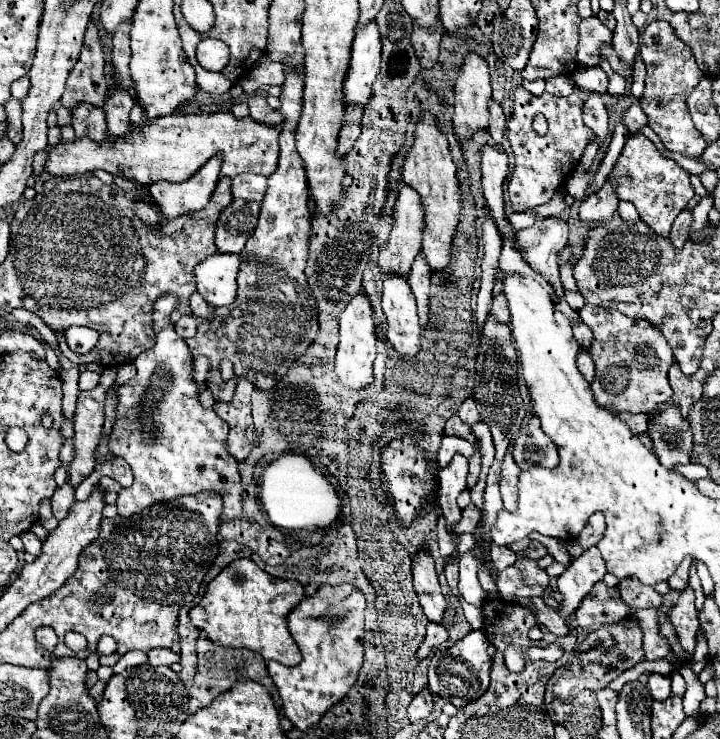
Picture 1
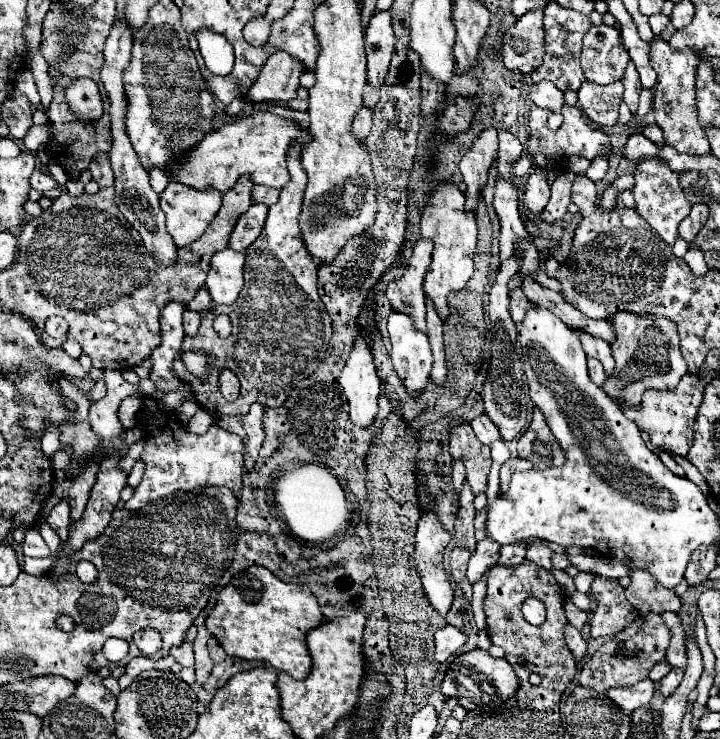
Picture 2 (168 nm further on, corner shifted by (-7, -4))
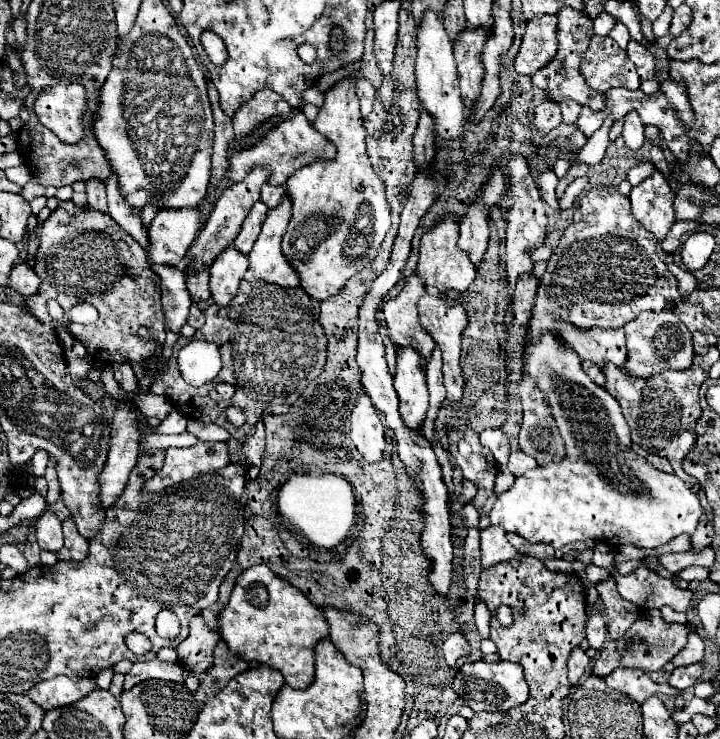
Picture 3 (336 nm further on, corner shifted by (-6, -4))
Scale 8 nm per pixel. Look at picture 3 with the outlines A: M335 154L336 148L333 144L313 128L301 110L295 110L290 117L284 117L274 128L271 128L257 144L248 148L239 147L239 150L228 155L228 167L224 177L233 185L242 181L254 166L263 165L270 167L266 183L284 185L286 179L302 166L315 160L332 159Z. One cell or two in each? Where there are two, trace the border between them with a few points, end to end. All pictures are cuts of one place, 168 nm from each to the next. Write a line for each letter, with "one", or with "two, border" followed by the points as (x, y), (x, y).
A: one

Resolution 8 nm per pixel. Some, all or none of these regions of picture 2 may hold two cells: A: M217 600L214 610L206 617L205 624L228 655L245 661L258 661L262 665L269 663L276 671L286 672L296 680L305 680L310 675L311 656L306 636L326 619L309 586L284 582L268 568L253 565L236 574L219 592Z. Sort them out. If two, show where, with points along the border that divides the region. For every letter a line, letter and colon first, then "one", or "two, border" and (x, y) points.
A: one

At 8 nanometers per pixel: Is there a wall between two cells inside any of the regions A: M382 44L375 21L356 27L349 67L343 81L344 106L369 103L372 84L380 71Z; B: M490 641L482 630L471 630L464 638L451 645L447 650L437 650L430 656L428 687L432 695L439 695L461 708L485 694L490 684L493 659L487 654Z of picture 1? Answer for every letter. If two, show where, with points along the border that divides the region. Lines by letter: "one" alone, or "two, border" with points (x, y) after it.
A: one
B: one

